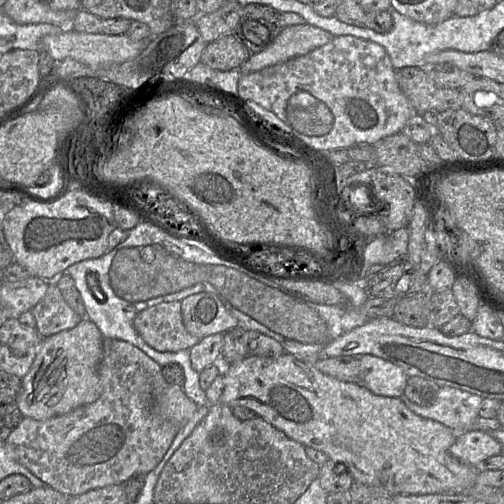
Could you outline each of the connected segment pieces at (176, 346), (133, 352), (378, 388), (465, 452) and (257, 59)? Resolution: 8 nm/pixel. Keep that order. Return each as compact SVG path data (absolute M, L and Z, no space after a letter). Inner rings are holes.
M179 300L145 308L136 315L133 325L150 346L161 352L190 349L203 338L185 328Z
M104 338L98 375L102 393L97 400L46 420L24 417L5 441L13 459L46 485L67 496L124 484L134 476L148 474L161 462L180 428L154 412L154 399L169 383L164 378L162 366L138 347L123 339Z
M364 354L359 359L359 382L372 393L394 398L399 398L404 393L408 377L401 367L370 354Z
M467 429L458 433L450 453L460 462L479 470L486 459L502 453L502 446L489 432Z
M308 23L284 27L263 51L251 54L240 73L252 73L305 55L333 39L333 36Z

